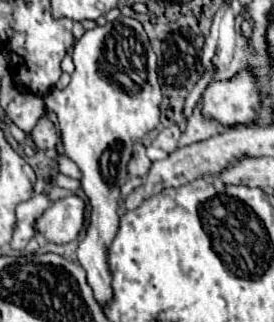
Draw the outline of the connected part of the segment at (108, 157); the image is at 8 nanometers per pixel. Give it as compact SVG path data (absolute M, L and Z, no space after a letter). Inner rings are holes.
M118 16L106 26L86 30L72 46L76 70L64 90L52 90L44 96L48 108L58 116L62 144L66 156L82 170L82 190L90 198L92 214L84 240L78 246L78 262L86 270L88 286L100 306L106 306L112 292L112 272L108 266L108 248L118 232L118 200L120 186L126 182L126 164L132 156L132 146L144 132L154 130L160 122L160 82L156 74L156 54L142 24L128 16ZM144 78L148 78L144 82ZM140 82L144 82L140 86ZM140 86L140 90L136 90Z

